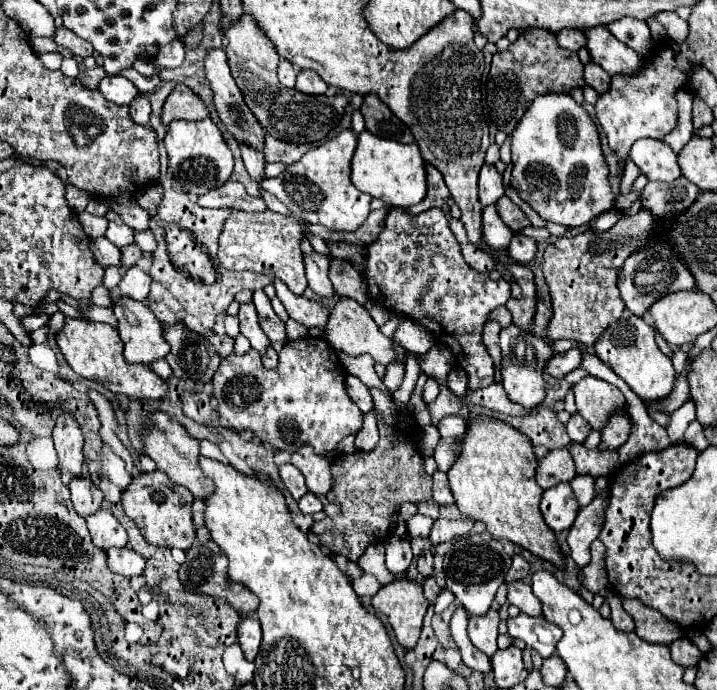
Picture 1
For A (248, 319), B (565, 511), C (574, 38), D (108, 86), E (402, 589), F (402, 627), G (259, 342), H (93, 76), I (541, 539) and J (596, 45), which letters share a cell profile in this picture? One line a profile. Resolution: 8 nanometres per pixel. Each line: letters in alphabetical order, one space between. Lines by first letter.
A G
B
C
D
E F
H
I
J

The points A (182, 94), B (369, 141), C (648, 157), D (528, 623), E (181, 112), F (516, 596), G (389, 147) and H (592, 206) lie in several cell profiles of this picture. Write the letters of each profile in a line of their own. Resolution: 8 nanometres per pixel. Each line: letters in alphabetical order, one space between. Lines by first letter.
A E
B G
C
D
F
H

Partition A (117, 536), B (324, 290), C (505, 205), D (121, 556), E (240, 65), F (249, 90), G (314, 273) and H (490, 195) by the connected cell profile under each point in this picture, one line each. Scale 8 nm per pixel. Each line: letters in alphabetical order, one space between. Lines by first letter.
A
B G
C
D
E F
H

